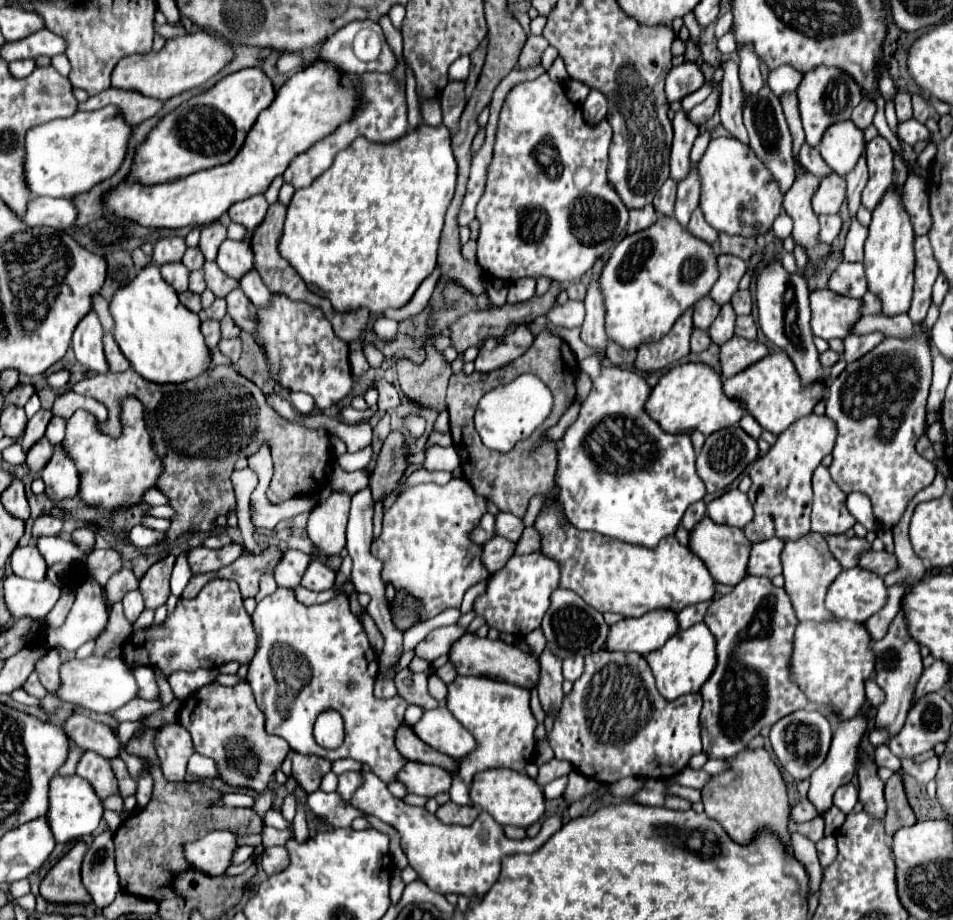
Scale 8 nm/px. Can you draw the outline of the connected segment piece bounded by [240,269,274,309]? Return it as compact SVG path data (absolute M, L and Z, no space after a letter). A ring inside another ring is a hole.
M252 269L250 273L246 273L242 279L240 279L240 287L242 291L248 295L248 299L258 307L258 309L266 309L270 307L272 303L272 293L268 291L268 287L262 283L260 275L256 269Z

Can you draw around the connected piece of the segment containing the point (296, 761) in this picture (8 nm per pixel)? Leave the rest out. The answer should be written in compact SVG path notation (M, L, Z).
M292 753L292 777L306 793L314 793L320 787L322 777L330 771L332 763L324 757L306 757Z

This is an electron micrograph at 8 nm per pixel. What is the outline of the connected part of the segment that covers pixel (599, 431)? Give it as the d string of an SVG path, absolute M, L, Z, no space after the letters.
M586 357L580 361L580 369L590 375L592 389L580 403L580 413L566 429L558 447L558 467L554 475L558 501L564 515L576 529L596 531L606 537L654 549L662 537L674 535L688 505L704 499L706 495L704 483L694 467L696 453L690 437L684 433L668 435L656 421L650 419L644 411L650 387L634 369L620 369L618 365L606 367L598 357Z

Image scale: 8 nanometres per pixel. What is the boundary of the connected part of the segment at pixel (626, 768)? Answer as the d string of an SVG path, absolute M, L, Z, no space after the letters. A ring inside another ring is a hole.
M600 649L598 653L590 653L590 657L586 657L582 677L574 681L570 695L564 695L562 709L558 711L554 727L548 733L548 743L556 759L570 761L572 767L576 767L576 771L598 783L610 785L630 775L646 779L674 777L682 769L686 769L692 755L702 751L698 723L700 709L700 693L694 693L690 697L678 697L678 701L666 701L658 693L652 671L644 657L636 653L624 655Z

